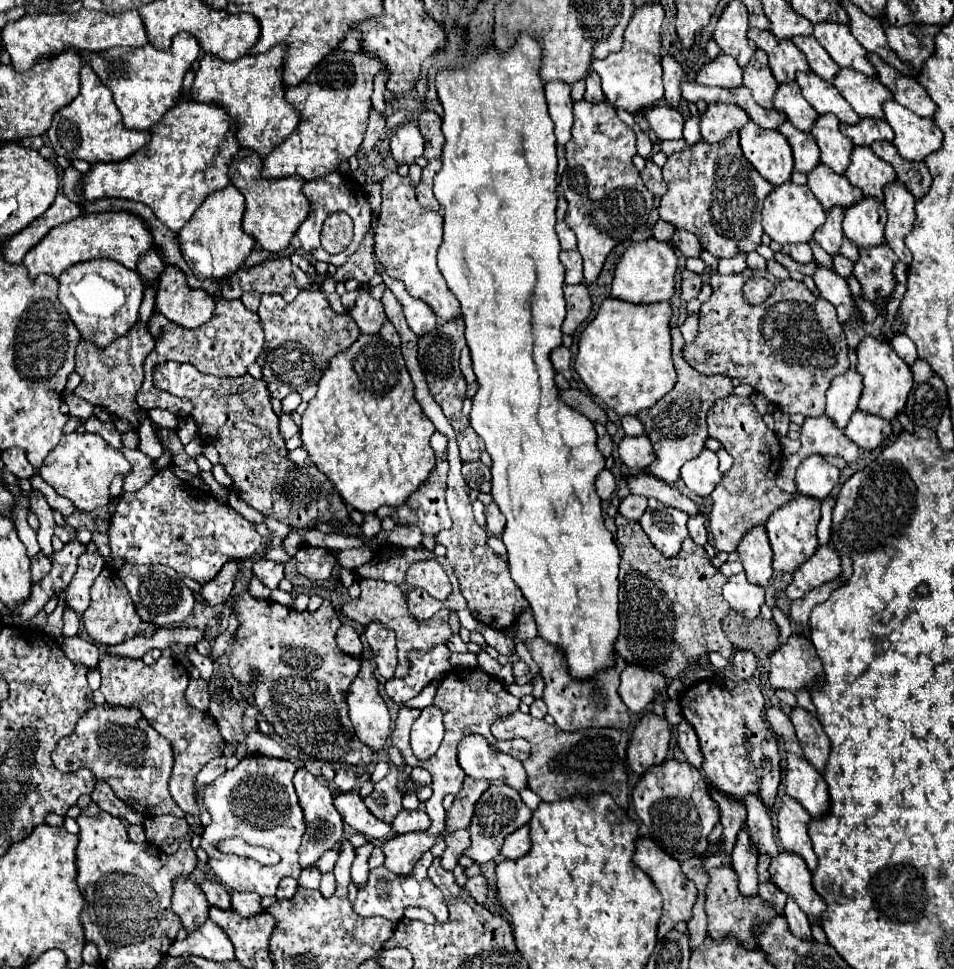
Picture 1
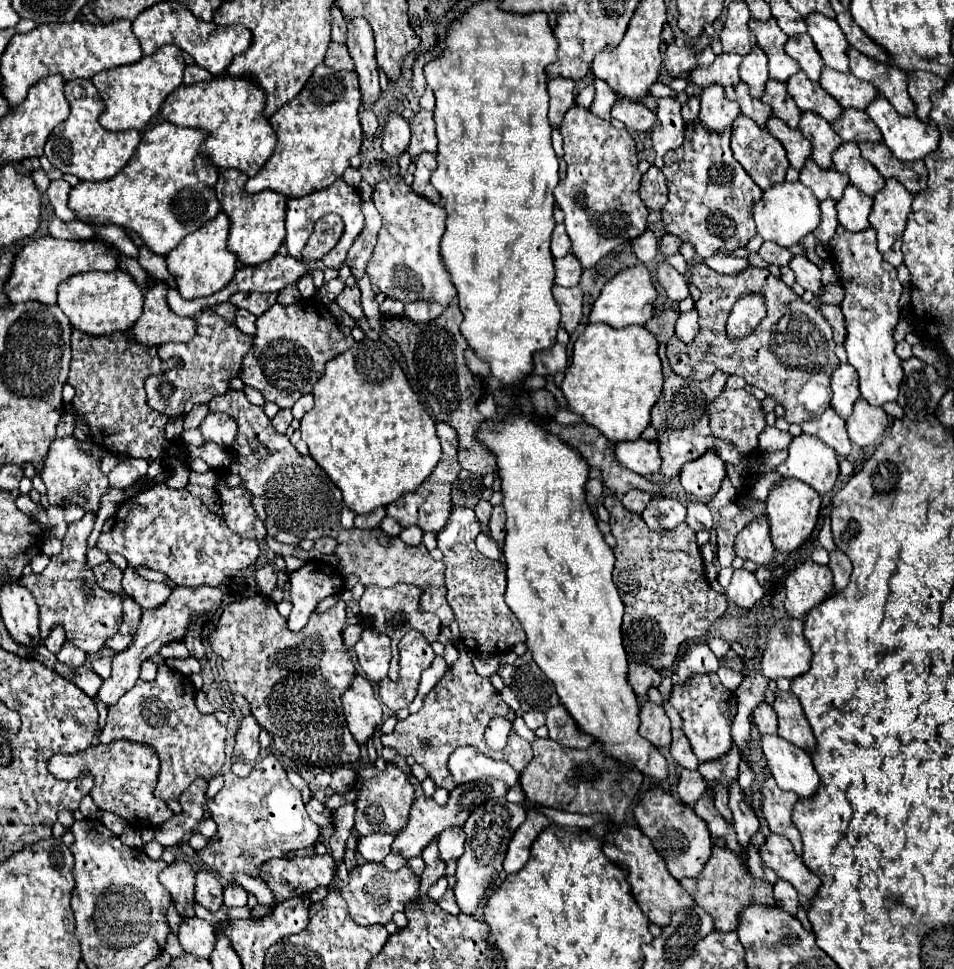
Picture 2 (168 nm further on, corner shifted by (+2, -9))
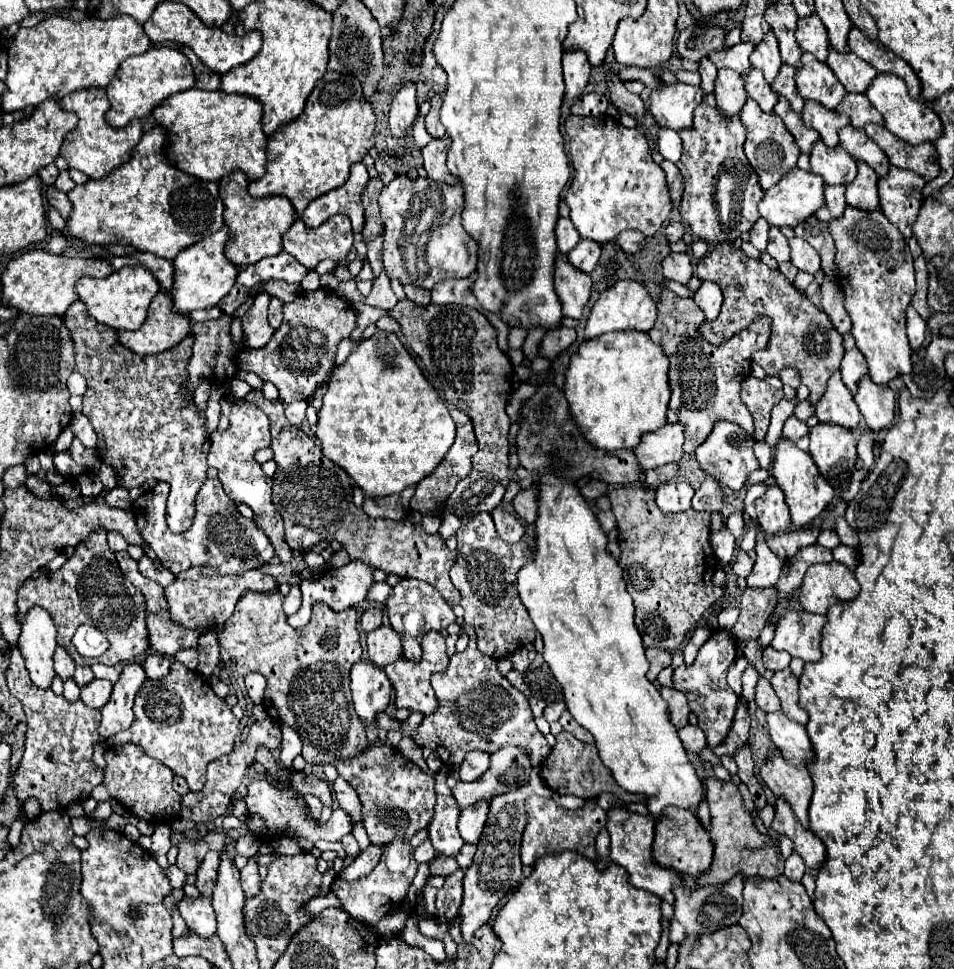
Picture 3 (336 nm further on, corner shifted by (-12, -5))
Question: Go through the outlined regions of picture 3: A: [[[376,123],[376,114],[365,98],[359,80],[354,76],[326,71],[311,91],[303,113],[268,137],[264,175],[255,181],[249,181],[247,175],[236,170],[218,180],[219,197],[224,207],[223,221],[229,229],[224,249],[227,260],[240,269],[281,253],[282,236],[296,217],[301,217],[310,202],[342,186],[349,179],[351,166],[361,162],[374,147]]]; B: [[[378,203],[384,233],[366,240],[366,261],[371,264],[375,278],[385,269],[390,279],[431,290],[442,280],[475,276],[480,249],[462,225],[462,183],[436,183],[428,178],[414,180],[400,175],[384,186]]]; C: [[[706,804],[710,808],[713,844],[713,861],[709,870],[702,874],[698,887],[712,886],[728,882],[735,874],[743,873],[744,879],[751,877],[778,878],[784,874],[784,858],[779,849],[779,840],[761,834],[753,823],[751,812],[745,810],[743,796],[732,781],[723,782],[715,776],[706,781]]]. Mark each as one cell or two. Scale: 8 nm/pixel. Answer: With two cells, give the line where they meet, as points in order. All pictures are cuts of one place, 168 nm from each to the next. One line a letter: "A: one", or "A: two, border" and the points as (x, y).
A: two, border (250, 181), (246, 190), (251, 195), (282, 195), (292, 205), (296, 216)
B: two, border (383, 233), (381, 260), (384, 268)
C: one

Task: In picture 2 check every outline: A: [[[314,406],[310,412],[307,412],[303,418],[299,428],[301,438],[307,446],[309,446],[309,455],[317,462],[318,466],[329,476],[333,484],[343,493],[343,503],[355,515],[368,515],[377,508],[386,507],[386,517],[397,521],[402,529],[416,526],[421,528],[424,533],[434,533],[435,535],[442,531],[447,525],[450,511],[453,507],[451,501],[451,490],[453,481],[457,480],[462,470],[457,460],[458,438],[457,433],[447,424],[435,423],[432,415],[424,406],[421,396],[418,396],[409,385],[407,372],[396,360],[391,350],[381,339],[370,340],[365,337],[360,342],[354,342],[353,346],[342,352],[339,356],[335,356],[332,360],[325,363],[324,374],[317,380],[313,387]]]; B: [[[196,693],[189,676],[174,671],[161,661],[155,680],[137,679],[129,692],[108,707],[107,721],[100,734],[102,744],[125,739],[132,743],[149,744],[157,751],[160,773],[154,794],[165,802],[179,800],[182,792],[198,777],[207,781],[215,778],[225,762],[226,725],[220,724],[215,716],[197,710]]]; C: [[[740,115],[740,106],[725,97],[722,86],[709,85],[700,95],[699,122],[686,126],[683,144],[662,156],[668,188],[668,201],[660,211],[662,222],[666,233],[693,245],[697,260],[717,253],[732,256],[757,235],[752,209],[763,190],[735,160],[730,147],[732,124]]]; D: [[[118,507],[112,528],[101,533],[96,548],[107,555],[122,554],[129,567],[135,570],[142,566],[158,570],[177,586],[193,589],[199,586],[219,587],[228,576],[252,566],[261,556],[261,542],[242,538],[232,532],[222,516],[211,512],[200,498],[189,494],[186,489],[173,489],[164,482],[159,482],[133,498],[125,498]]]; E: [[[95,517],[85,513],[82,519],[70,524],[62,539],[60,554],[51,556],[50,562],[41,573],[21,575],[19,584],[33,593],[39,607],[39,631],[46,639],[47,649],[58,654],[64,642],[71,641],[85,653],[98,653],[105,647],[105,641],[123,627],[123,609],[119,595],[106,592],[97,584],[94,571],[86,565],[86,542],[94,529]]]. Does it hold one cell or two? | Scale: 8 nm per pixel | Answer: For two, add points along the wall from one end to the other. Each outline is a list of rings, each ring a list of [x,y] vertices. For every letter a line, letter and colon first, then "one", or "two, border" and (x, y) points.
A: two, border (436, 423), (435, 432), (441, 449), (436, 465), (415, 490), (404, 493), (386, 507)
B: one
C: two, border (699, 121), (707, 131), (720, 132), (727, 127), (731, 129)
D: one
E: two, border (45, 638), (48, 636), (51, 628), (58, 622), (64, 630), (66, 639)

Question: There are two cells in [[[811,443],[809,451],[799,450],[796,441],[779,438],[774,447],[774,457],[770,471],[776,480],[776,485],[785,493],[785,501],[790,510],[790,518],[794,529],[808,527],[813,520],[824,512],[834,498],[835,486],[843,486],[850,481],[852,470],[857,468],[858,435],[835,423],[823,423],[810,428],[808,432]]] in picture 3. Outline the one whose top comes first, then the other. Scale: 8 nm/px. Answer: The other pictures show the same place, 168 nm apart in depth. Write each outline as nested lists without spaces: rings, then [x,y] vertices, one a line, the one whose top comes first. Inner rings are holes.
[[[823,423],[810,428],[809,454],[816,468],[833,486],[843,486],[850,481],[852,470],[857,468],[858,435],[835,423]]]
[[[779,438],[774,447],[774,457],[770,471],[776,480],[776,485],[785,493],[785,501],[790,510],[790,518],[794,529],[808,527],[813,520],[824,512],[834,498],[835,486],[829,484],[827,479],[819,473],[816,463],[809,451],[799,450],[796,441],[788,438]]]

